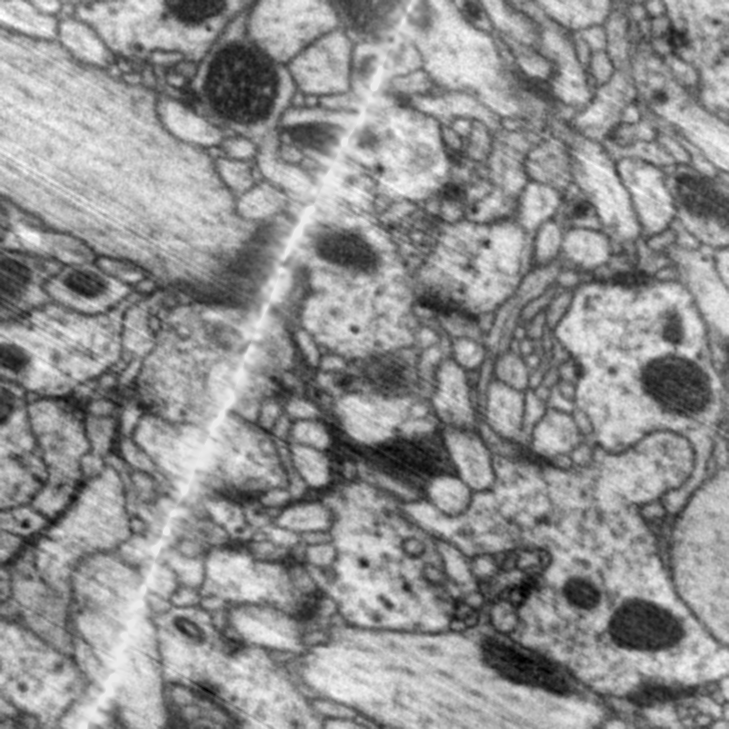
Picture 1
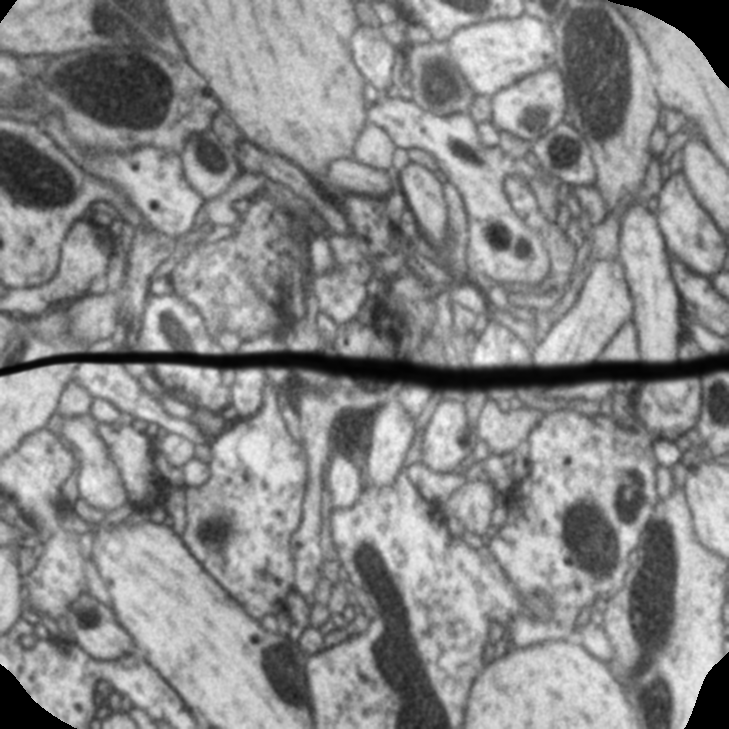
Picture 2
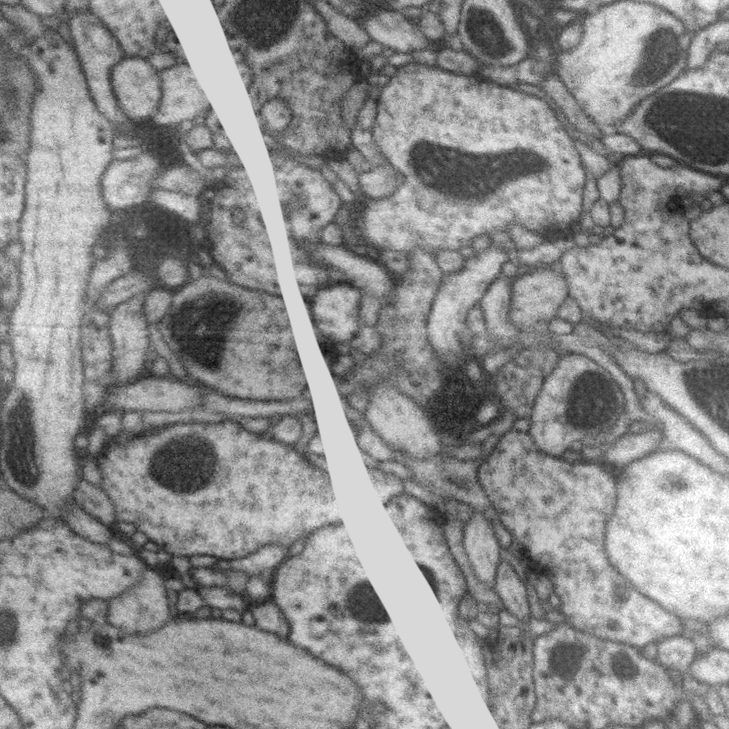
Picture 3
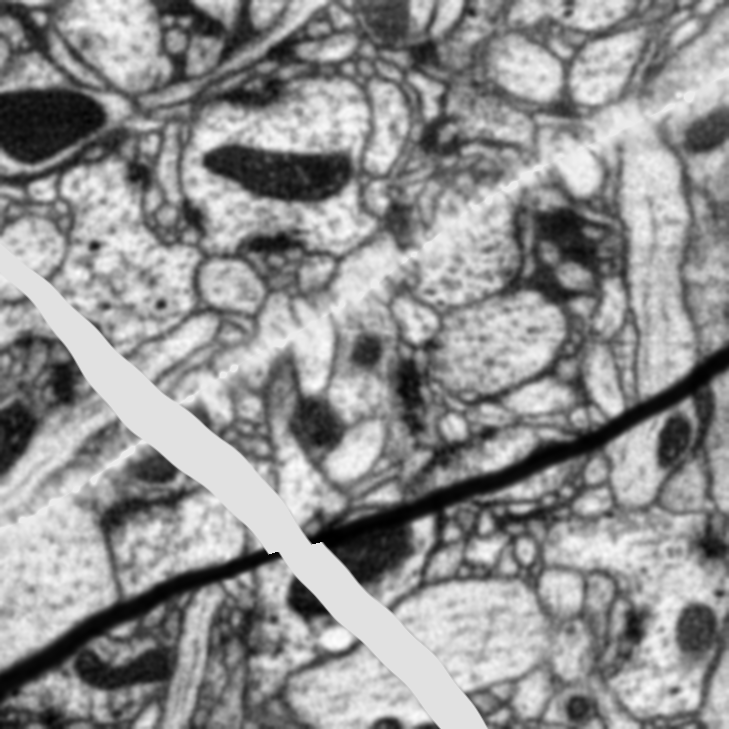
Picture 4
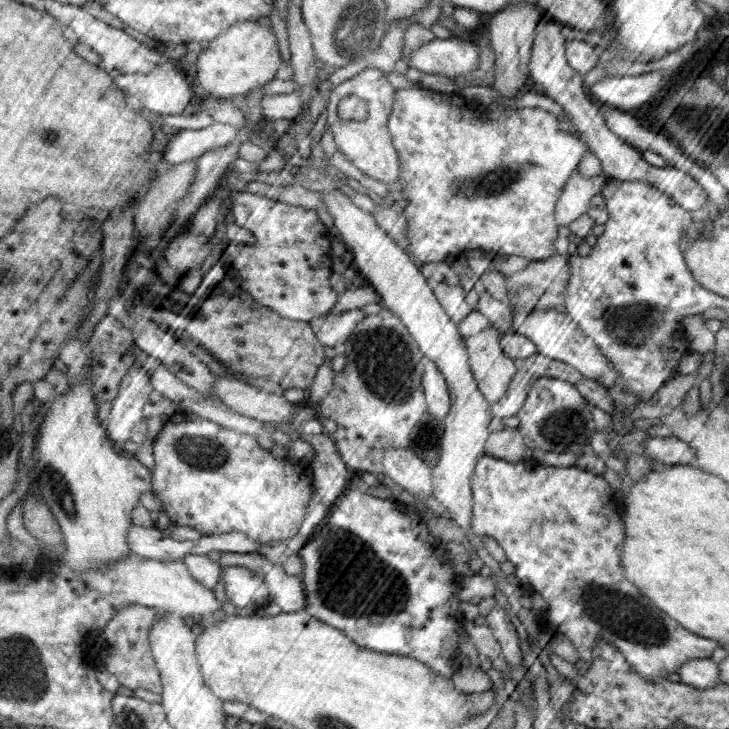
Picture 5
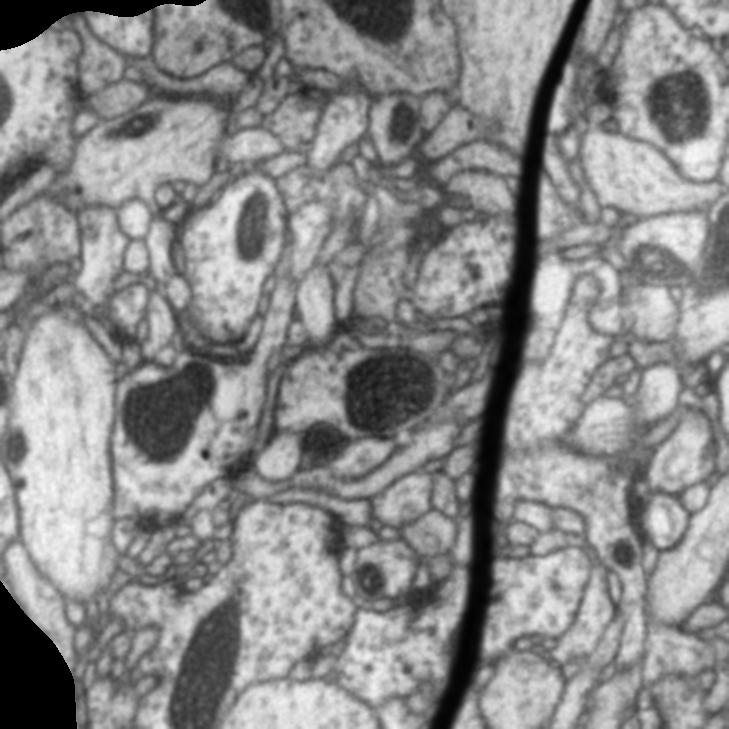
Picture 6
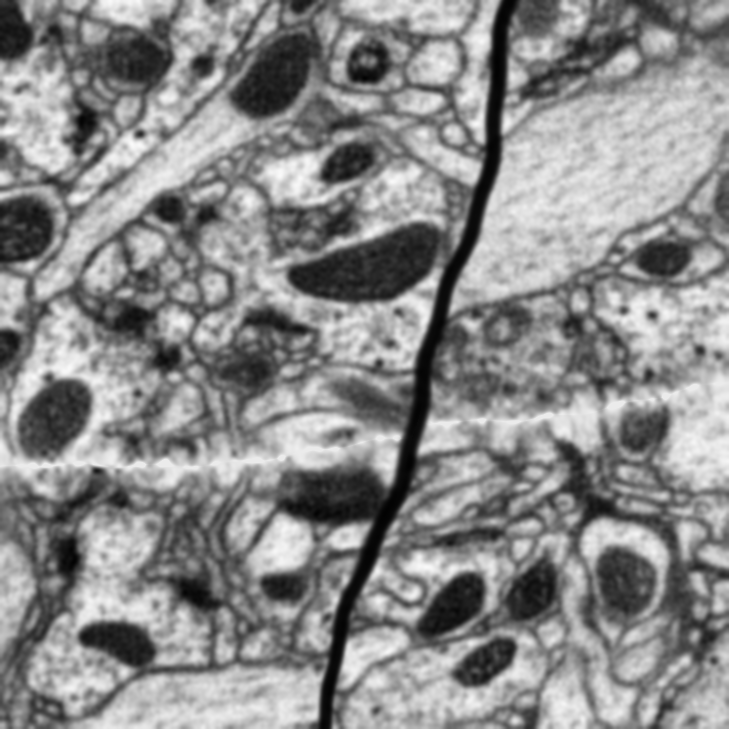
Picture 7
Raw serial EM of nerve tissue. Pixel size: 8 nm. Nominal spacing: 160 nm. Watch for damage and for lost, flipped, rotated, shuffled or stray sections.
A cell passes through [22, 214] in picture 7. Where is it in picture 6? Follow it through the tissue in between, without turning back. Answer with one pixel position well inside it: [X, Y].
[596, 609]

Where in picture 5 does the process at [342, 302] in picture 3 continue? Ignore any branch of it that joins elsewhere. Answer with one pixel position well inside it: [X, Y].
[332, 329]

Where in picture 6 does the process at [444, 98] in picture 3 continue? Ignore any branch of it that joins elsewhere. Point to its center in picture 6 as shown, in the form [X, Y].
[528, 461]

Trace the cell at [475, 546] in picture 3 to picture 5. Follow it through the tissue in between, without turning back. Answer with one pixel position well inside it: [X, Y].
[390, 272]

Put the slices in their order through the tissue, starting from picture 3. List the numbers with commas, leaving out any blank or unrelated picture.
3, 4, 5, 6, 2, 1, 7

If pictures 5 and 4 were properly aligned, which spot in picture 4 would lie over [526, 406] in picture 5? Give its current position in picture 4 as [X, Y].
[217, 401]

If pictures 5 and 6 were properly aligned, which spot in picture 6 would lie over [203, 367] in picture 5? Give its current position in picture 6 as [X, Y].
[337, 213]

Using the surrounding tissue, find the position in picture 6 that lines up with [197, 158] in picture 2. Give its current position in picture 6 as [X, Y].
[393, 95]

